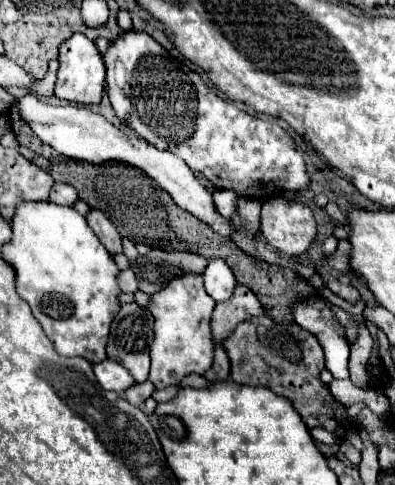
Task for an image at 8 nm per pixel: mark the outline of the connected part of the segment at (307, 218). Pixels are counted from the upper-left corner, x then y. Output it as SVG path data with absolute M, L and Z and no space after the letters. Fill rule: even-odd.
M274 197L262 205L260 231L276 251L292 257L304 253L316 239L316 221L308 205Z

